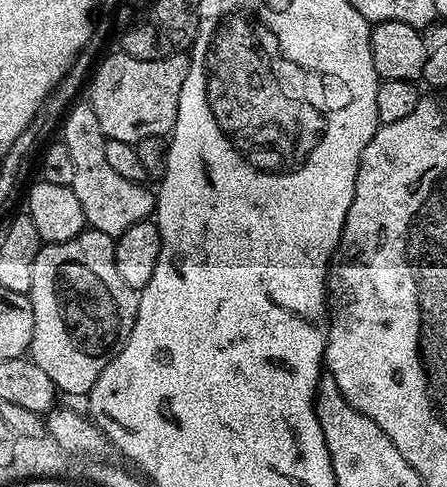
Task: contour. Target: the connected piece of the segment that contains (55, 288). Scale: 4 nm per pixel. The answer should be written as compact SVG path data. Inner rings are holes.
M85 228L73 240L40 245L37 260L33 260L33 284L29 295L33 304L33 340L29 357L53 380L56 391L64 395L90 395L97 376L121 352L129 332L137 320L138 293L117 276L115 239L105 232Z

